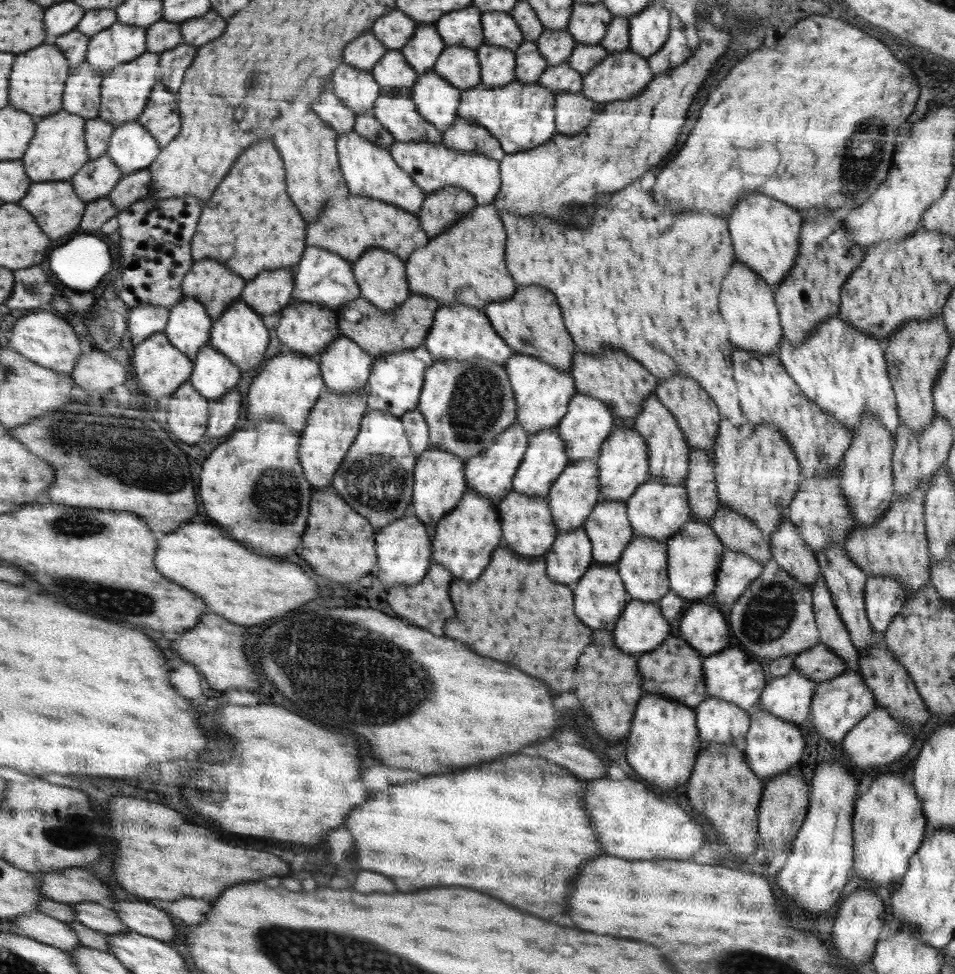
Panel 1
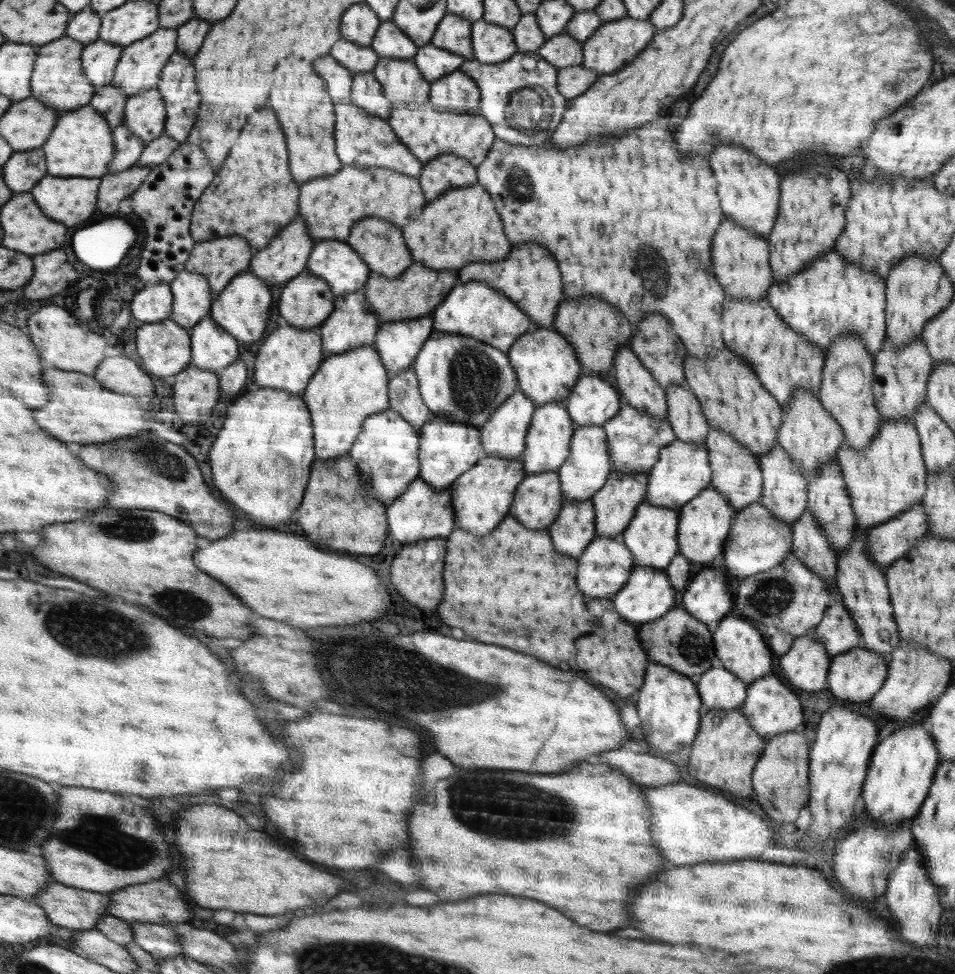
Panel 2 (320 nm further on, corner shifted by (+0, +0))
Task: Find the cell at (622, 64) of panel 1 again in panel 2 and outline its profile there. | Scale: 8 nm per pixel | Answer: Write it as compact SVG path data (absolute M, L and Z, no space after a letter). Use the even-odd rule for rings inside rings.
M628 16L600 25L588 40L583 42L583 65L588 70L594 70L599 75L622 71L632 60L638 59L638 54L647 47L655 35L654 25L648 20L636 20Z

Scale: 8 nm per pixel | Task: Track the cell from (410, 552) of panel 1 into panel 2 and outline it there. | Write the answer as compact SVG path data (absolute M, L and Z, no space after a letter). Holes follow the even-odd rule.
M418 479L410 484L410 487L392 503L387 510L388 532L392 534L394 546L392 550L398 554L407 544L419 543L420 540L439 539L451 534L456 529L455 509L451 491L437 491L427 481Z

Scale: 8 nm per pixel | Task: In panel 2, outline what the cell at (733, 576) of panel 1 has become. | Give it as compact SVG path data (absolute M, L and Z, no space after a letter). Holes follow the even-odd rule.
M760 500L748 503L740 509L735 517L725 548L723 550L725 572L736 576L740 581L747 576L765 572L779 566L779 564L791 554L793 529L780 519L777 519Z

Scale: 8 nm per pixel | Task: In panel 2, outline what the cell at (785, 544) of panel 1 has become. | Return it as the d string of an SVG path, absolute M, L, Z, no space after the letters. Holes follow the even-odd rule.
M778 443L759 458L759 465L763 476L761 504L792 529L795 520L799 519L799 516L807 509L807 480L805 476Z

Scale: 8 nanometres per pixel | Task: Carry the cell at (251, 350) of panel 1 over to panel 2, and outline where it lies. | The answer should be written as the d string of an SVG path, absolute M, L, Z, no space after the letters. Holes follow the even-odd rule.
M250 269L235 276L228 287L217 296L212 307L211 317L226 331L229 332L240 344L250 344L258 340L266 324L270 320L270 306L272 306L272 296L268 285Z

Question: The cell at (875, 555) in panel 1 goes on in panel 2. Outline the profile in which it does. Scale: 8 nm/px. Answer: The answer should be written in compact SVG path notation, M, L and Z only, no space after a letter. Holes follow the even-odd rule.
M883 420L868 448L856 451L844 442L837 452L837 460L857 524L862 529L874 528L922 503L928 470L922 456L921 440L912 420Z

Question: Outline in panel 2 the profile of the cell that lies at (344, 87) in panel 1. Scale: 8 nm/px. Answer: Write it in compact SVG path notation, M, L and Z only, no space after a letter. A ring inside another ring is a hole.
M340 40L340 44L336 44L336 52L332 52L332 58L336 58L338 64L344 66L352 76L373 72L379 60L371 46L362 46L349 40Z

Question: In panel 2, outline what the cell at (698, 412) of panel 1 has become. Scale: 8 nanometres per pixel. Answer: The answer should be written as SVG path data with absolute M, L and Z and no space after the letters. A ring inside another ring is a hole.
M656 314L648 316L644 322L640 321L633 329L630 344L632 352L664 390L672 385L686 384L683 362L687 350L676 335L675 332L672 332L672 324L668 324L668 320L664 320L664 316L656 316Z

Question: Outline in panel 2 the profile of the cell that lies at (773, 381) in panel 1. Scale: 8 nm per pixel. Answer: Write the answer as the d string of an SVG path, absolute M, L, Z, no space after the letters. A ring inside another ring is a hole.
M730 296L724 300L724 314L722 314L722 330L725 347L743 356L744 360L758 375L763 387L787 408L789 400L796 389L804 389L818 396L822 380L825 356L823 352L810 344L808 340L796 336L793 331L769 303L766 296L756 302L750 300L732 300Z

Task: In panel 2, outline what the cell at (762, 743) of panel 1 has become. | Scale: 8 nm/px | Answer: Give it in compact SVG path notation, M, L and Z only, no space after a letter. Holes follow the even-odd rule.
M768 674L763 679L748 683L747 692L747 699L740 709L753 730L763 736L764 740L802 727L804 712L800 705L800 699L798 699L798 692L786 680L783 681L772 674Z

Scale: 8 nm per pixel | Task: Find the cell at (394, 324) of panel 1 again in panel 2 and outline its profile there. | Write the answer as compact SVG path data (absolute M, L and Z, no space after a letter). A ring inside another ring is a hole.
M413 262L396 279L389 279L371 271L370 278L362 290L366 292L367 303L380 317L381 322L390 323L397 320L420 319L424 315L431 314L447 298L453 287L458 284L458 280L459 273L456 271L440 272L423 264Z

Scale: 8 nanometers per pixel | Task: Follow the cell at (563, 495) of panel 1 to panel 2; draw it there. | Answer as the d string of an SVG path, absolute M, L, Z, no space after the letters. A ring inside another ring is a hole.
M590 424L576 427L571 438L570 456L557 470L559 479L564 484L564 502L570 503L592 498L607 483L608 475L611 474L612 470L607 433L604 428Z

